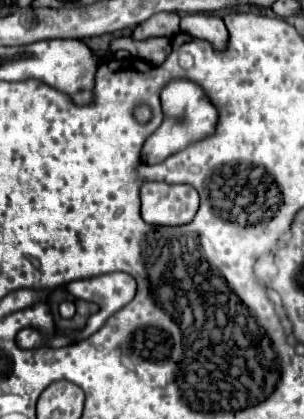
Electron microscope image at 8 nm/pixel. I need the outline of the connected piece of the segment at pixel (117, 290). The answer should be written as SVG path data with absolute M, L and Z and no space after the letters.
M111 272L97 278L71 282L67 286L71 294L77 294L77 298L81 300L99 304L99 312L87 320L87 326L77 334L77 338L83 340L93 332L97 332L111 314L115 314L117 310L121 310L125 304L133 300L135 288L137 288L135 278L125 272Z

